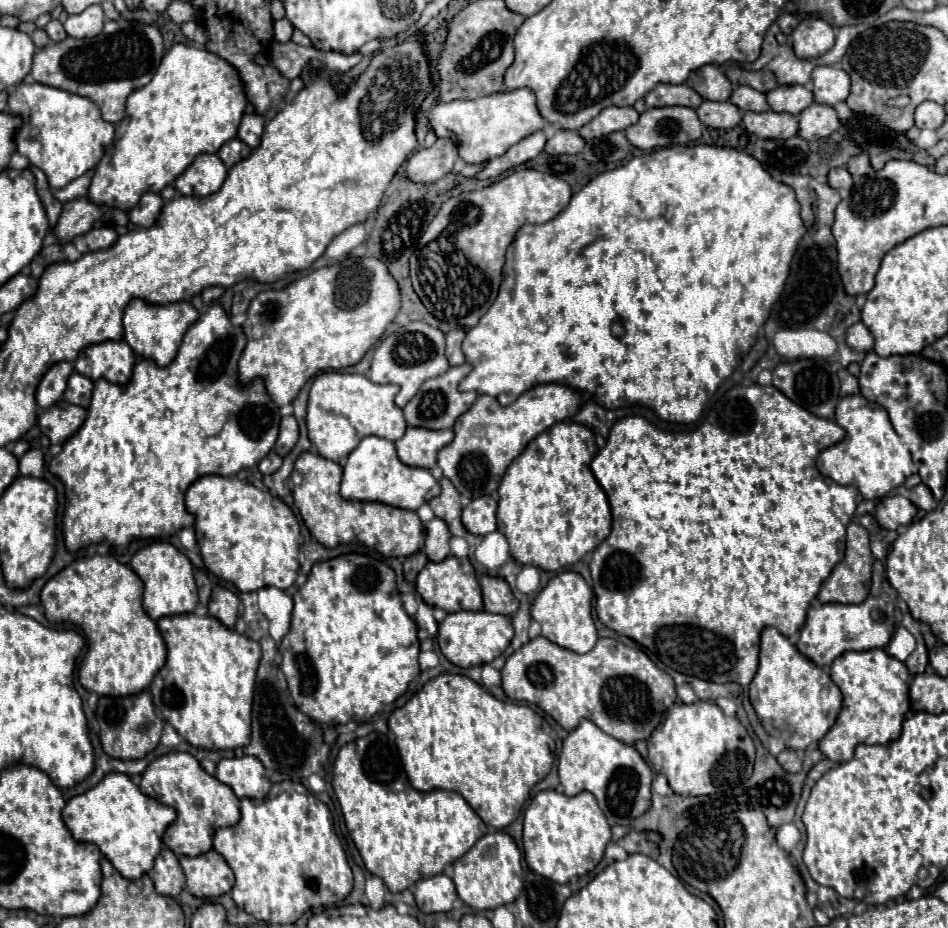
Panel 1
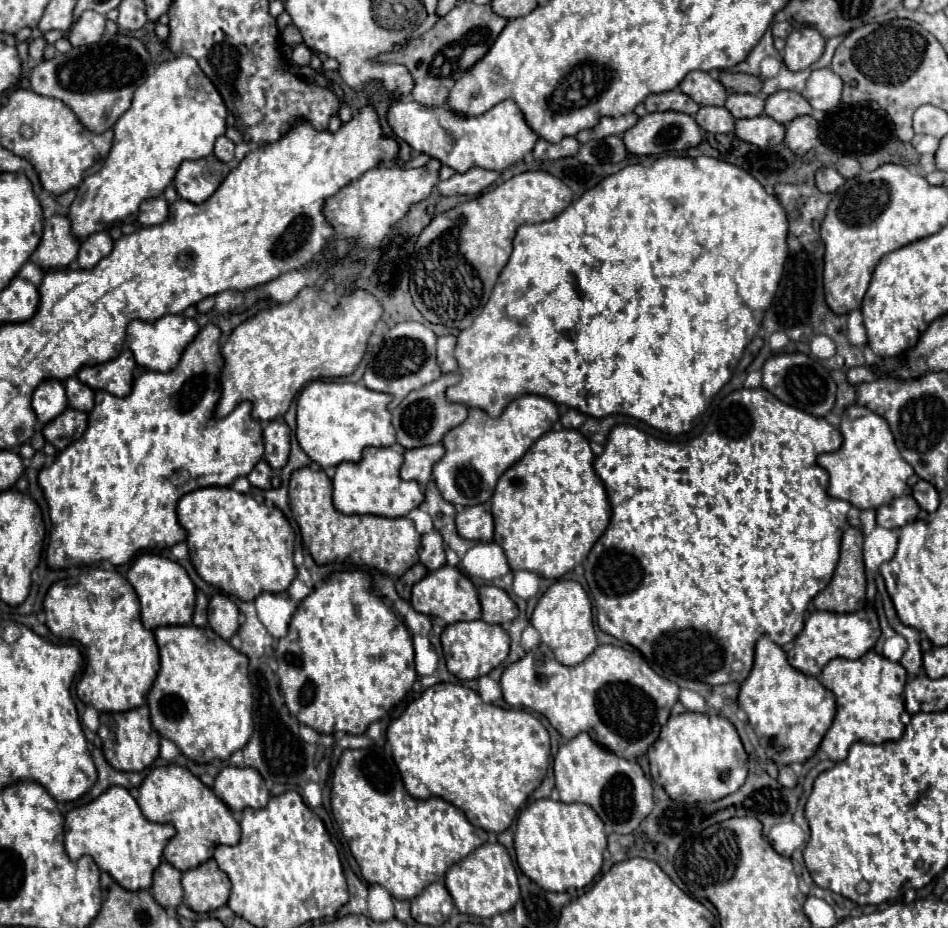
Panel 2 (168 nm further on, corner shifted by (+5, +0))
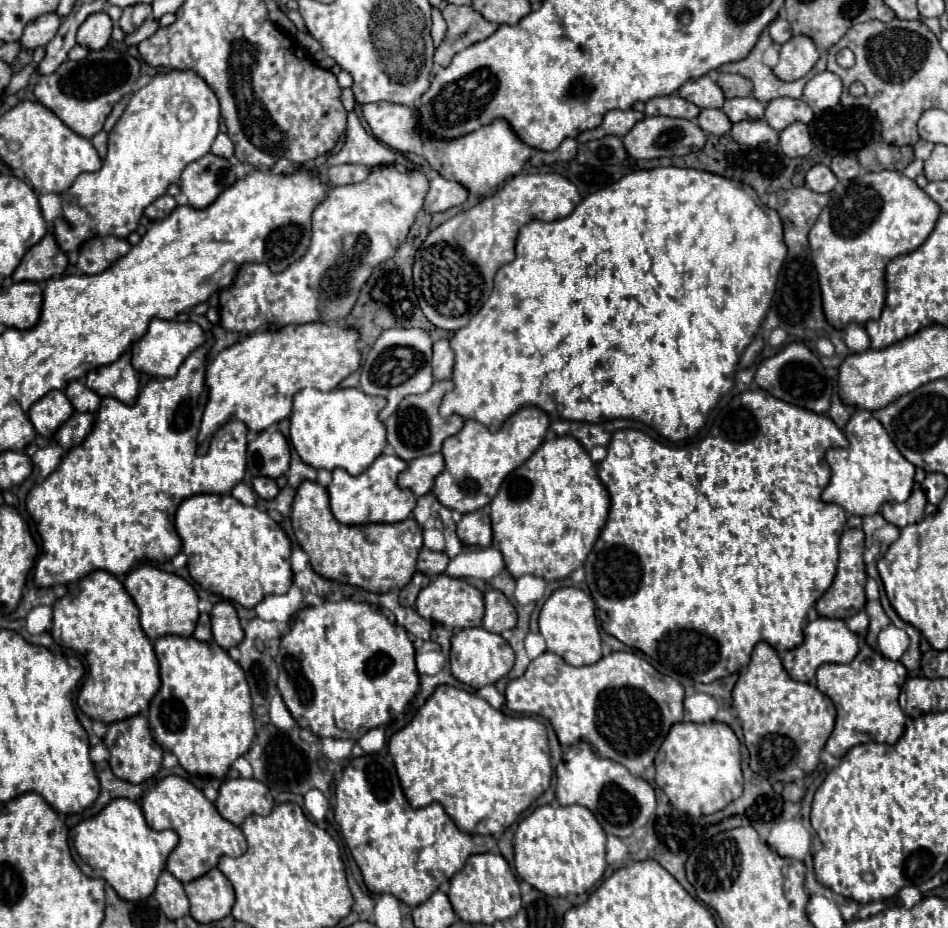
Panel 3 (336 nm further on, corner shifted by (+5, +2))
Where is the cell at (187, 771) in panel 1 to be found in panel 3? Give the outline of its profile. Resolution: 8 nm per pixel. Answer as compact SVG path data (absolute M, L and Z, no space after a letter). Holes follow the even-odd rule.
M167 775L159 779L141 799L141 807L147 819L147 825L155 831L173 829L179 835L177 847L171 851L167 859L167 869L181 881L193 881L213 869L221 855L239 857L245 853L247 843L241 833L241 827L229 823L219 815L215 805L197 789L191 781L179 775Z

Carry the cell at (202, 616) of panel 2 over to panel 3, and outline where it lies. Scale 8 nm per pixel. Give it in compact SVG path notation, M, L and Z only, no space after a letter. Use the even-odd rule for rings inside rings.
M207 613L199 615L199 621L197 621L193 637L199 639L199 641L211 641L211 625L209 625L209 615Z

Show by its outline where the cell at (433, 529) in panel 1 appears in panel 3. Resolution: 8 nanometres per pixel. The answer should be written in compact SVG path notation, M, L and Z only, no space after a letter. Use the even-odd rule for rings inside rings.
M423 547L421 553L419 553L417 569L419 569L421 573L433 577L433 575L443 573L445 567L447 567L447 563L449 563L449 557L447 557L443 551L431 551L431 549Z

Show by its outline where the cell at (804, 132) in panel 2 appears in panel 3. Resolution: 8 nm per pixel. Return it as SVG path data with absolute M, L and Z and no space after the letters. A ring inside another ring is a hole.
M791 123L787 129L781 131L781 151L787 157L805 157L811 149L811 135L805 123Z

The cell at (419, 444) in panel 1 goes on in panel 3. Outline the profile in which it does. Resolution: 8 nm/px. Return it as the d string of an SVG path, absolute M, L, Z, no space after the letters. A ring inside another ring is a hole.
M423 455L413 461L409 461L409 467L399 473L399 485L405 489L411 489L415 495L425 495L431 491L435 477L443 471L443 455Z

